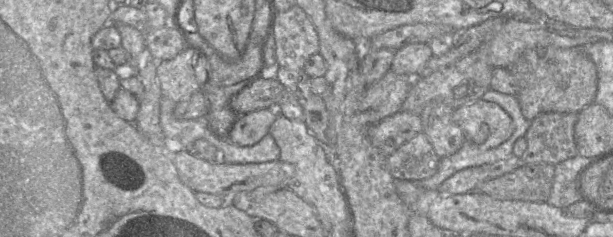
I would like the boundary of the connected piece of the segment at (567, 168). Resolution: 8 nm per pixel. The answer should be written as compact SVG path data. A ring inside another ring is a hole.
M577 155L555 165L554 182L548 203L566 209L580 201L581 197L576 188L576 178L579 171L592 160L593 158Z

